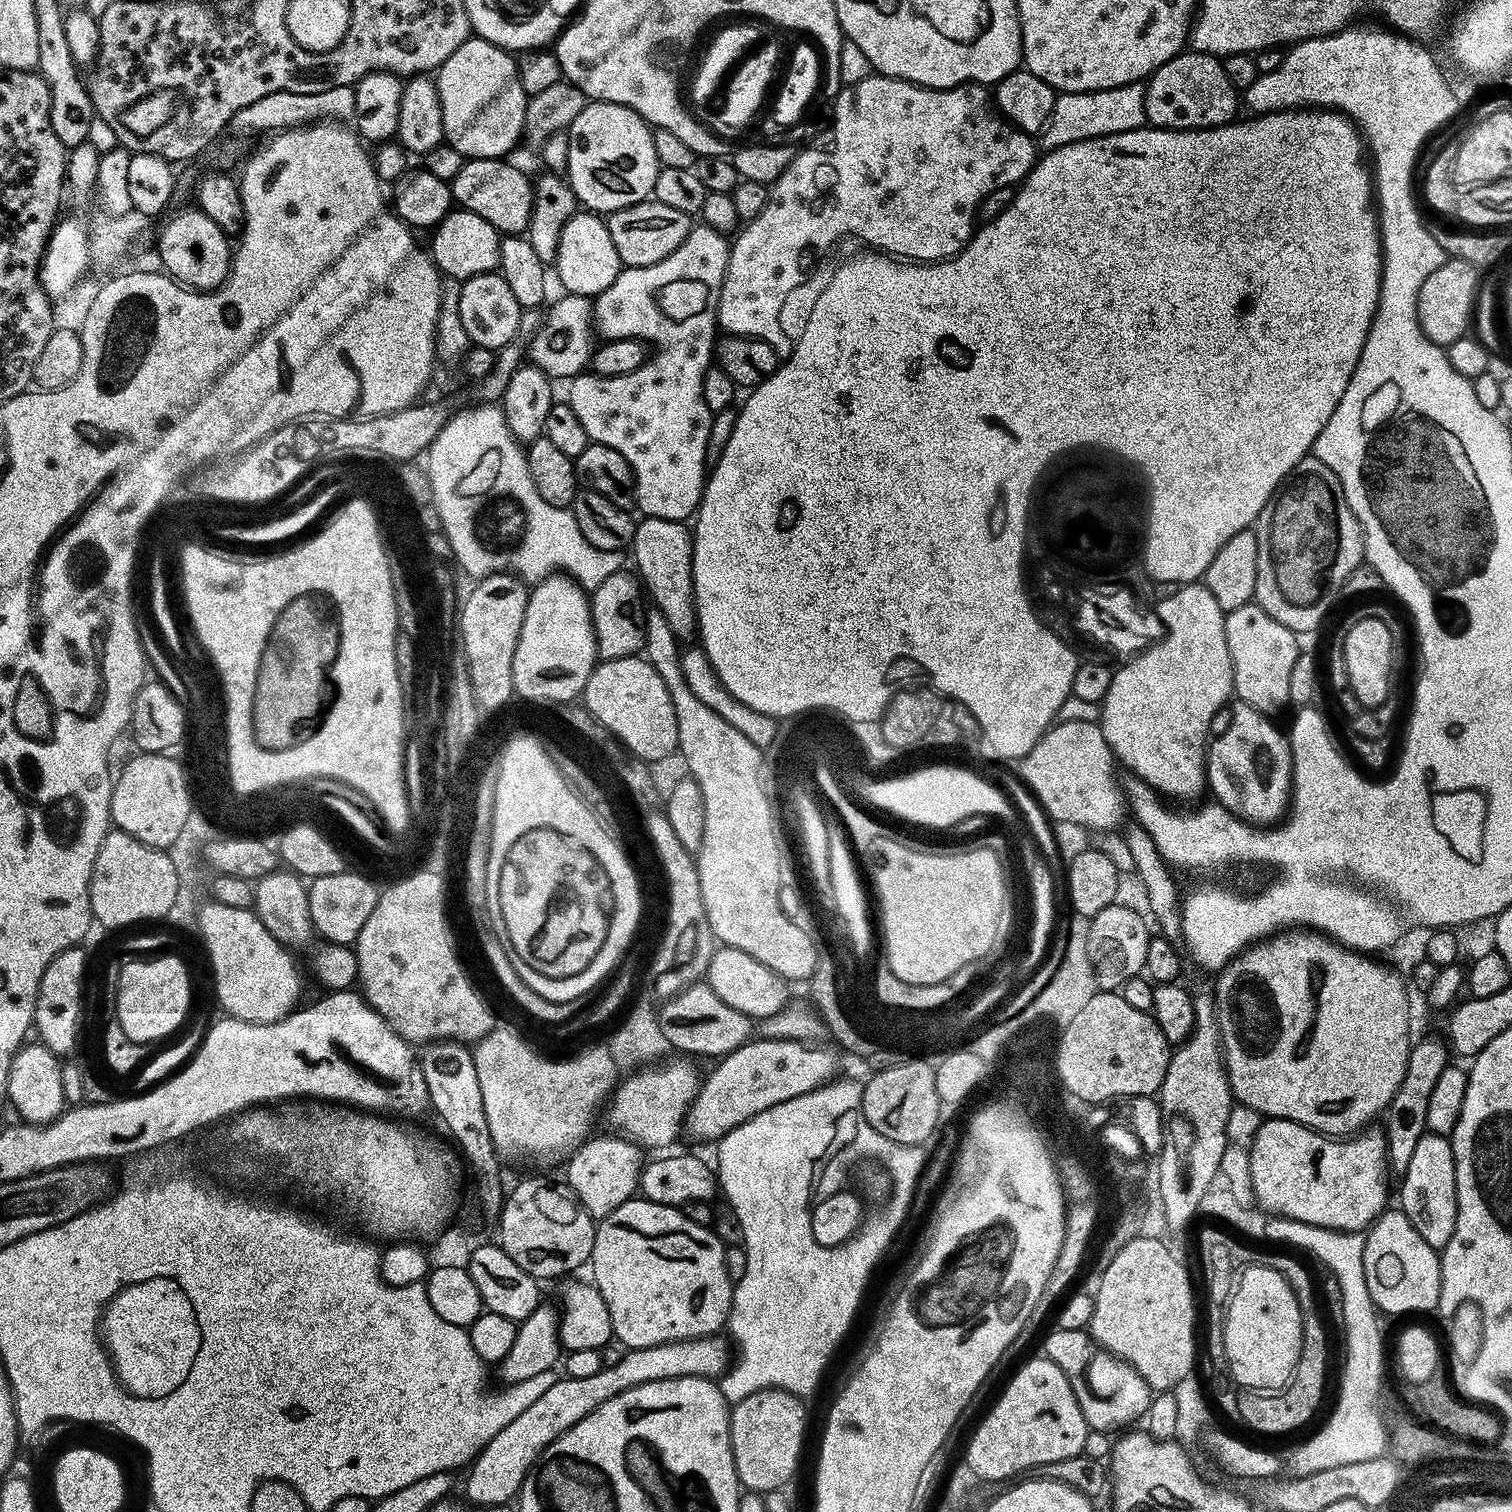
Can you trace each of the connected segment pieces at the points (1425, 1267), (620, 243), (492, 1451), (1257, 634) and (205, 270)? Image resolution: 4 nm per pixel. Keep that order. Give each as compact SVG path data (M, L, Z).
M1385 1210L1372 1221L1364 1236L1364 1269L1366 1286L1370 1286L1370 1298L1377 1309L1384 1312L1428 1312L1440 1303L1440 1256L1437 1249L1422 1239L1414 1230L1410 1218L1402 1210Z
M651 198L642 204L632 204L628 208L619 208L607 217L610 238L614 238L614 250L618 250L621 265L630 268L645 268L654 262L662 262L688 236L694 227L693 217L682 210L674 210L671 206L662 206Z
M713 1334L699 1336L696 1340L679 1340L653 1348L634 1348L625 1351L623 1353L625 1356L621 1360L616 1360L613 1364L612 1361L605 1363L604 1367L598 1370L598 1374L593 1374L591 1378L557 1378L554 1386L550 1386L550 1390L546 1390L546 1394L542 1394L542 1398L538 1398L538 1402L534 1402L528 1409L522 1410L522 1414L518 1414L518 1418L514 1418L514 1422L510 1422L510 1426L502 1426L502 1430L498 1430L498 1434L494 1434L494 1438L490 1438L488 1445L476 1455L476 1459L467 1469L467 1472L469 1471L468 1481L464 1484L464 1492L468 1495L467 1503L472 1506L481 1504L484 1508L496 1508L499 1504L506 1503L507 1500L515 1501L522 1482L528 1477L532 1465L544 1453L546 1446L550 1446L563 1432L570 1430L570 1426L582 1422L582 1418L586 1418L594 1410L598 1410L598 1406L610 1402L610 1398L614 1398L620 1392L630 1390L634 1386L642 1386L646 1382L669 1380L679 1376L702 1376L705 1378L723 1376L730 1364L730 1352L728 1356L729 1341L727 1339L724 1341L722 1337L723 1335Z
M1256 603L1238 606L1238 610L1227 613L1224 617L1226 630L1226 646L1232 659L1232 686L1234 696L1239 703L1248 704L1254 710L1265 714L1273 714L1279 708L1289 707L1290 704L1290 673L1294 670L1294 662L1300 657L1302 645L1299 644L1297 633L1291 632L1282 622L1274 622L1266 610Z
M199 207L176 212L160 228L154 249L162 258L162 268L173 280L192 290L211 290L220 287L228 276L233 249L228 248L228 236L220 229L221 221L207 216Z

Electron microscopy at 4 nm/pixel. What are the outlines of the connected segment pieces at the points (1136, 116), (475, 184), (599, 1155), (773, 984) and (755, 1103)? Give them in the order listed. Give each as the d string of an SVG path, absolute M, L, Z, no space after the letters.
M1141 83L1102 91L1059 93L1047 125L1039 135L1038 144L1041 149L1052 151L1074 141L1129 132L1146 123L1144 87Z
M504 158L494 160L465 159L462 170L450 182L453 201L461 209L486 218L501 234L524 234L528 231L532 213L533 181L520 168L515 168Z
M619 1134L611 1135L596 1136L593 1140L585 1139L575 1149L577 1152L568 1160L566 1183L579 1198L583 1208L594 1218L610 1214L618 1206L622 1206L637 1195L640 1170L646 1163L645 1153L635 1140Z
M717 947L710 958L706 983L714 990L714 994L718 994L718 998L722 998L722 1002L726 1002L726 1006L734 1006L734 1010L760 1022L769 1016L777 1016L789 1003L789 985L786 981L774 970L762 966L758 958L750 958L750 954L742 954L742 950L737 948Z
M749 1039L748 1043L734 1050L729 1056L719 1057L715 1061L716 1069L709 1076L703 1077L700 1089L684 1116L683 1131L687 1135L689 1132L696 1140L719 1141L720 1137L734 1130L742 1122L762 1114L762 1110L770 1110L770 1106L778 1106L790 1098L798 1098L802 1094L812 1092L829 1078L837 1075L836 1056L828 1048L811 1048L813 1046L811 1043L802 1040L756 1039Z

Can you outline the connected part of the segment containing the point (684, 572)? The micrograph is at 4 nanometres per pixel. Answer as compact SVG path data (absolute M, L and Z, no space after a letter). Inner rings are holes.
M645 516L637 523L630 545L630 556L632 552L636 559L635 571L642 581L643 591L650 600L652 595L651 603L664 615L666 622L670 622L670 630L674 630L677 638L695 637L698 632L692 577L692 537L687 523Z

